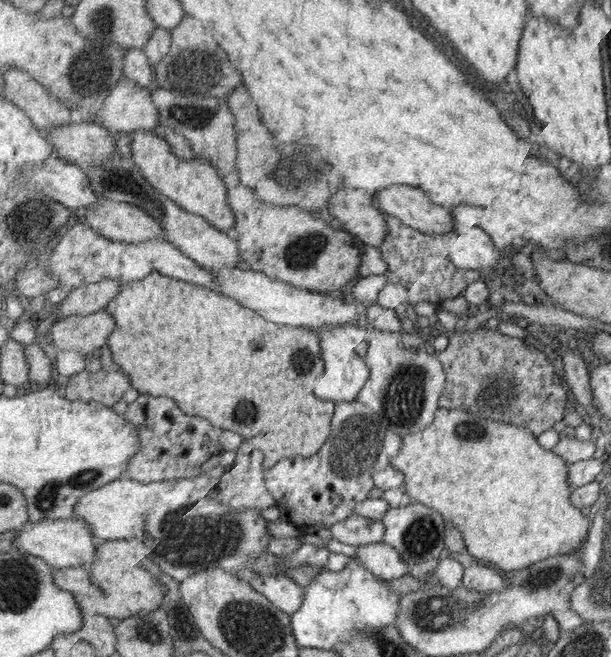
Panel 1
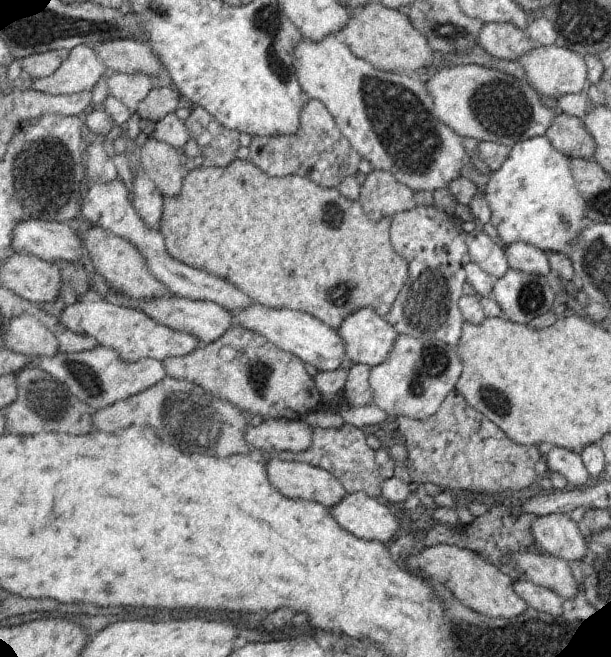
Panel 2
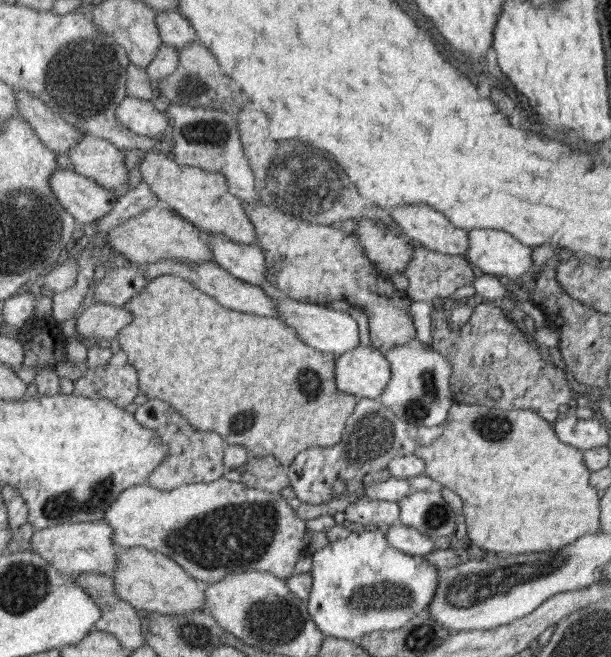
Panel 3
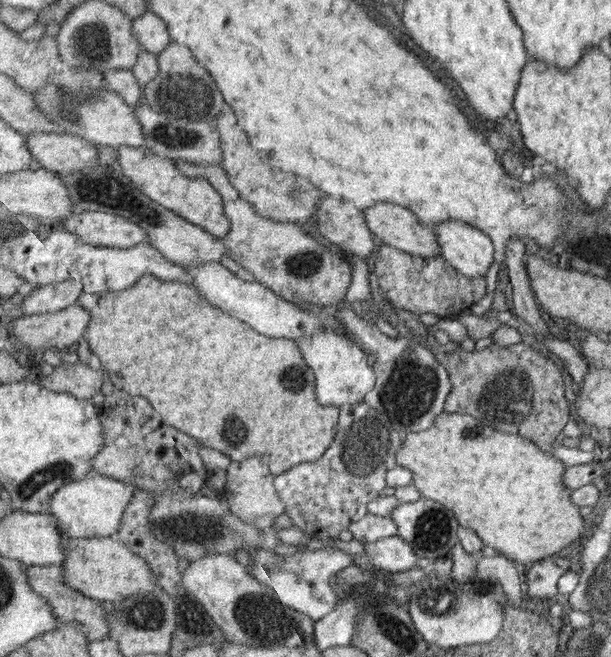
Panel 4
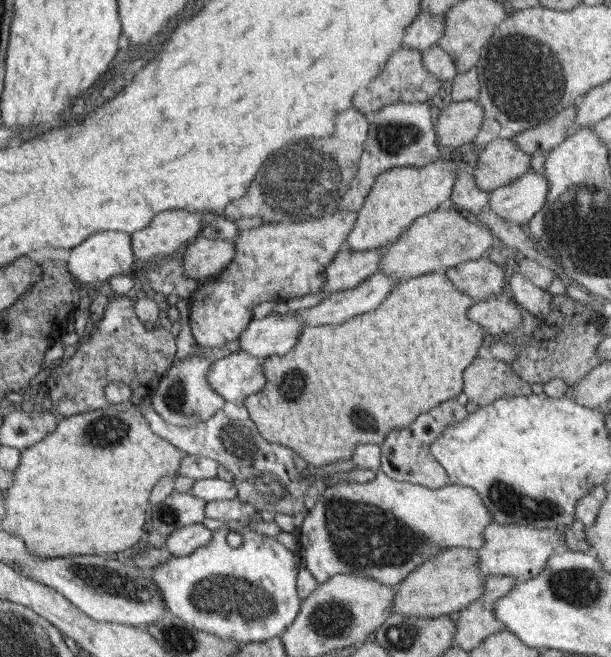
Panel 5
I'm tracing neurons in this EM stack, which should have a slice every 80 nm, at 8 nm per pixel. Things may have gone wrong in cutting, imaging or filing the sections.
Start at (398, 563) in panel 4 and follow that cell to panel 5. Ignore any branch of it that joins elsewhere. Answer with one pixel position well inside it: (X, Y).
(184, 542)

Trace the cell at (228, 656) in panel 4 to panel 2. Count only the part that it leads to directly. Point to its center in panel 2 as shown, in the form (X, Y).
(551, 70)

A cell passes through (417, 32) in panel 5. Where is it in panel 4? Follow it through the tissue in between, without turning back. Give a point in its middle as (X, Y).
(152, 35)

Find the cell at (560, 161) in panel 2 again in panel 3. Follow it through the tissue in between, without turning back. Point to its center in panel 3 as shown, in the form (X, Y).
(361, 586)

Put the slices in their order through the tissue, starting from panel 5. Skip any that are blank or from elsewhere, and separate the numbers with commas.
5, 3, 2, 1, 4

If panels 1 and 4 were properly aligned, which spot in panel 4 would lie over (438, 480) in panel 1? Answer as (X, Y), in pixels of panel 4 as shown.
(451, 478)

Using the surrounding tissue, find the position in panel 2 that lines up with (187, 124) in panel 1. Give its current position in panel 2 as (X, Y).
(78, 360)

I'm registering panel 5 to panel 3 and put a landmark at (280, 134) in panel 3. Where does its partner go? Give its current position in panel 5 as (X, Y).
(330, 134)

